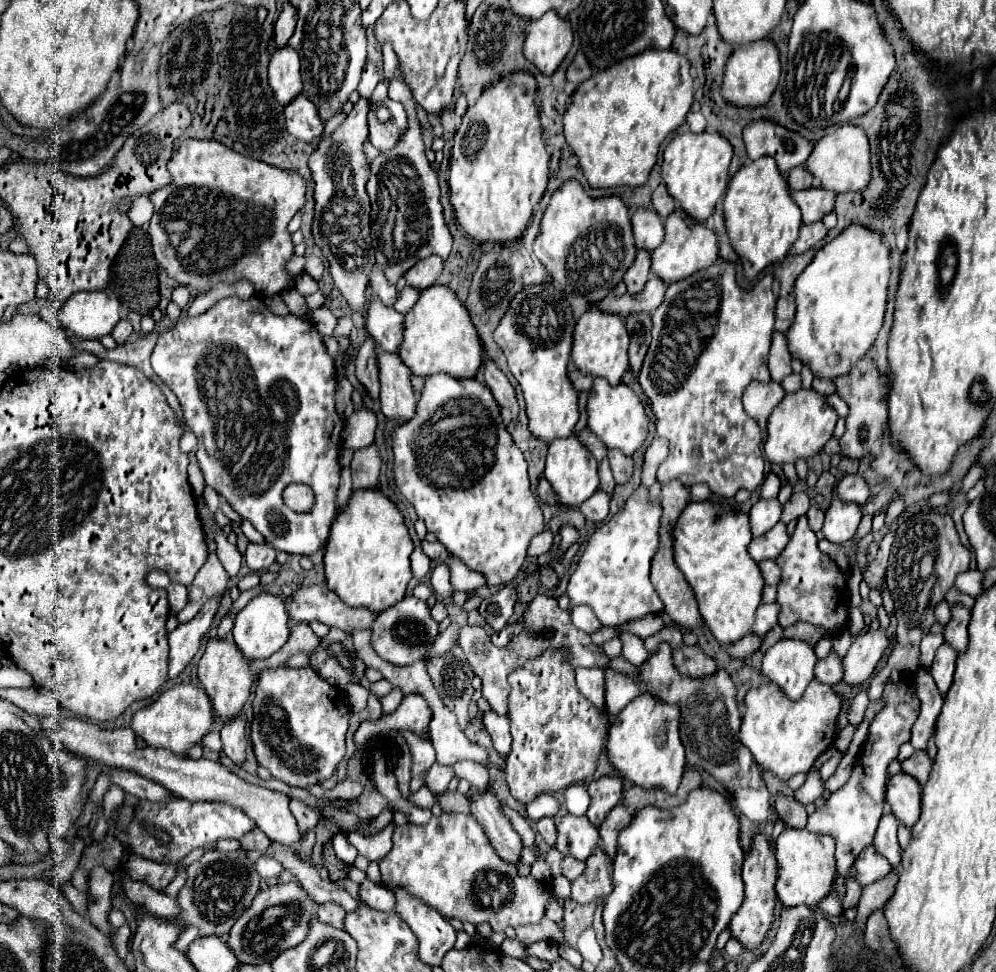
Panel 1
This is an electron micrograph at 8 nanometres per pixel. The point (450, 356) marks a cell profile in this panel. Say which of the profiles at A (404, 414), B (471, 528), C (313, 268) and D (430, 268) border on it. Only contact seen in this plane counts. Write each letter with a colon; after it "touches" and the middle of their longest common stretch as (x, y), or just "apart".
A: touches (404, 362)
B: touches (450, 375)
C: apart
D: touches (428, 286)

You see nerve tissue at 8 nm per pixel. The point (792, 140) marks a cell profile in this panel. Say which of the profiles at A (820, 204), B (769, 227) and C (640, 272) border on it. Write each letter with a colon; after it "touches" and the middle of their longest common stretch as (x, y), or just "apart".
A: apart
B: touches (774, 161)
C: apart

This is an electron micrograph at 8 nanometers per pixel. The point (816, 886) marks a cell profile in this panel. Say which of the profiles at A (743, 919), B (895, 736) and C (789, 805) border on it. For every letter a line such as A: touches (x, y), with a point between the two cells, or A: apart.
A: touches (777, 871)
B: touches (833, 842)
C: touches (793, 827)

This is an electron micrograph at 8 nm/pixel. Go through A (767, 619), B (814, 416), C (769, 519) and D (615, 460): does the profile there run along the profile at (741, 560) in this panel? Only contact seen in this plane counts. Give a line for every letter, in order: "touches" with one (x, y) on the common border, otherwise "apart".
A: touches (754, 617)
B: apart
C: touches (749, 525)
D: apart

